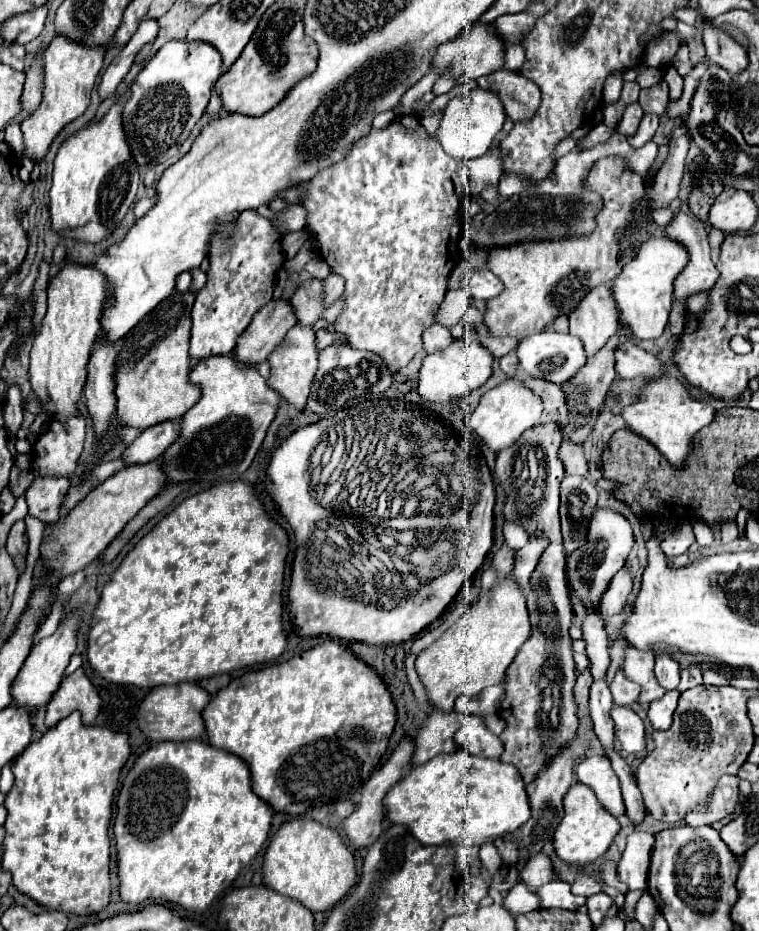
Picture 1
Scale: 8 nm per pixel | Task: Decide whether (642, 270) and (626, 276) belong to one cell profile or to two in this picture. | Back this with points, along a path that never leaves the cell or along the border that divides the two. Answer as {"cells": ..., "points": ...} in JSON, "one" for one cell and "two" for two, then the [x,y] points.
{"cells":"one","points":[[633,273]]}

